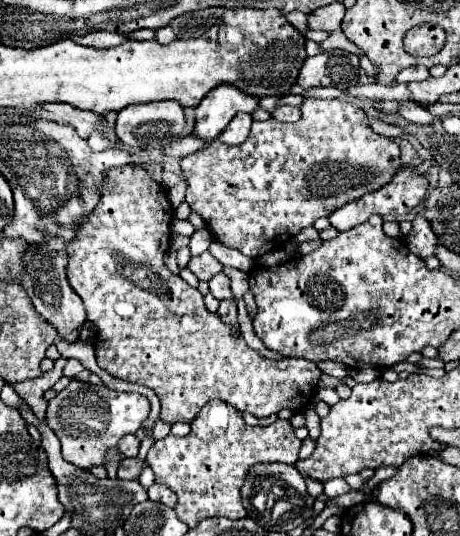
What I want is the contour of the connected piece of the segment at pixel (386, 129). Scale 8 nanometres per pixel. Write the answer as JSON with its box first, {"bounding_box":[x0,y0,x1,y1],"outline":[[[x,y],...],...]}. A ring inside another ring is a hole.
{"bounding_box":[367,118,403,138],"outline":[[[367,118],[367,124],[371,124],[371,128],[375,128],[377,134],[383,134],[387,138],[399,138],[403,134],[403,128],[401,126],[391,126],[391,124],[385,124],[381,122],[379,118]]]}

